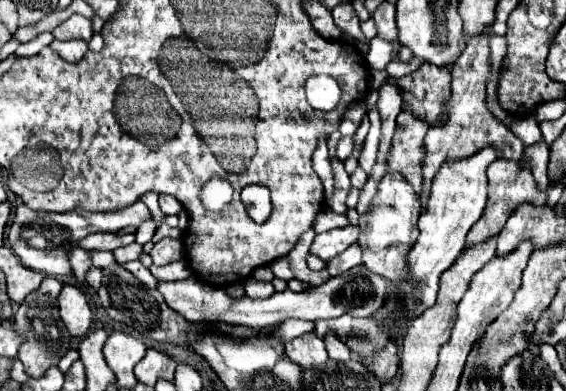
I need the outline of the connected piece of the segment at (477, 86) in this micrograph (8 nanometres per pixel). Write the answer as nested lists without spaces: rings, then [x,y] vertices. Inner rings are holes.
[[[490,32],[472,38],[466,48],[464,54],[456,60],[452,72],[452,82],[450,82],[450,106],[446,106],[446,112],[438,118],[438,124],[432,124],[426,140],[424,140],[424,148],[426,148],[426,160],[422,162],[422,176],[424,176],[424,184],[422,184],[422,192],[420,192],[420,202],[422,202],[422,210],[426,210],[426,200],[430,196],[430,184],[438,172],[438,168],[446,162],[446,160],[462,160],[464,156],[474,156],[474,152],[478,152],[478,148],[484,148],[486,144],[494,144],[494,148],[502,148],[502,156],[506,160],[520,160],[522,152],[524,152],[524,144],[512,134],[510,128],[506,128],[504,124],[500,124],[490,110],[486,108],[484,100],[486,100],[486,82],[490,78],[490,66],[488,66],[488,58],[490,58],[490,48],[488,48],[488,40],[490,40]]]

